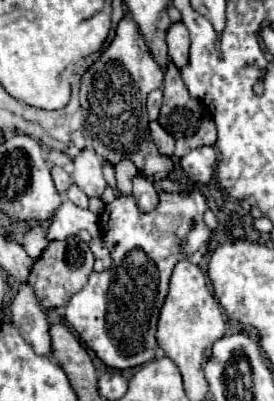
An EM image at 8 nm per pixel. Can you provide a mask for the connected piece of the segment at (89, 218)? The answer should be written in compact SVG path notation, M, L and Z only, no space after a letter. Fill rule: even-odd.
M64 201L62 207L58 209L54 221L50 221L46 237L48 237L48 243L52 243L52 241L74 237L82 229L86 229L92 237L100 237L98 217L88 209L80 209L72 201Z

